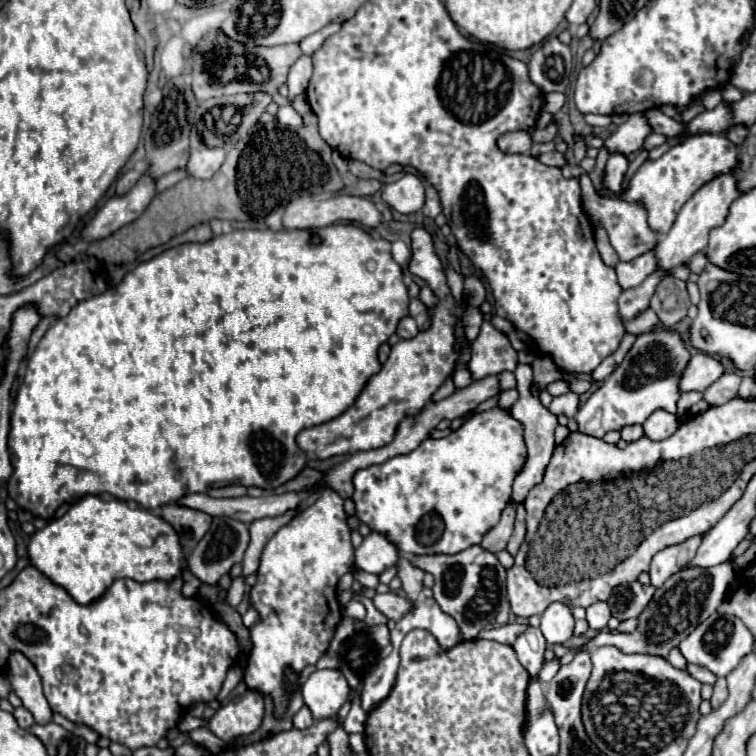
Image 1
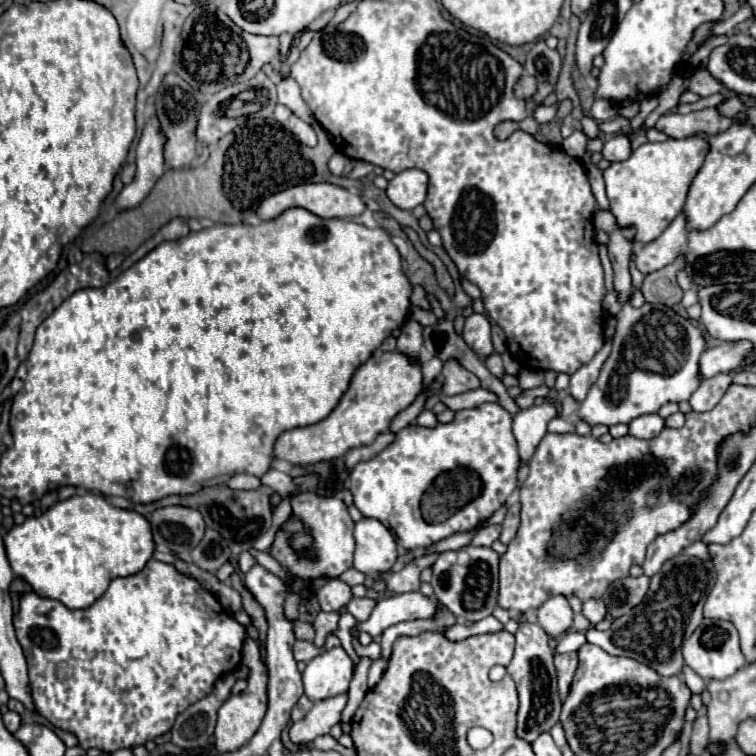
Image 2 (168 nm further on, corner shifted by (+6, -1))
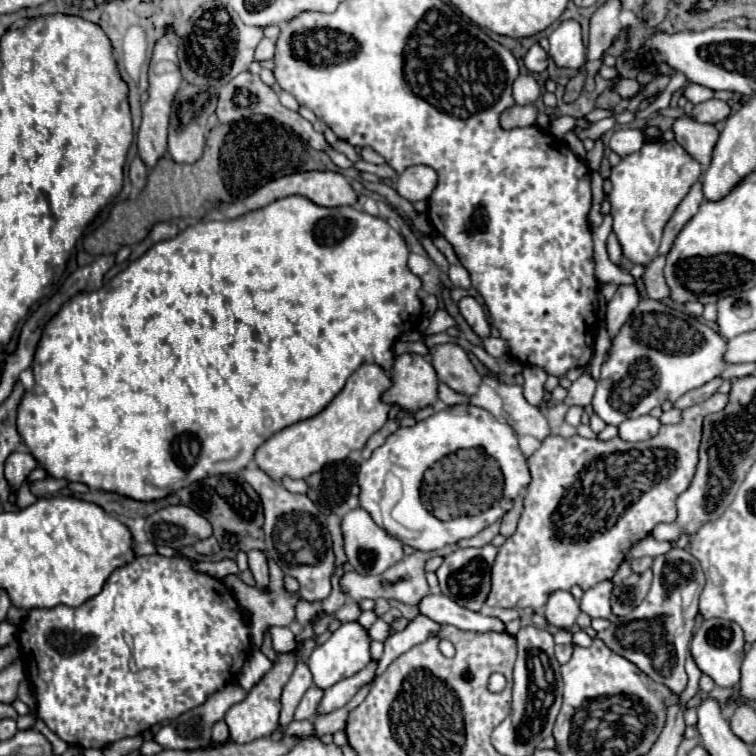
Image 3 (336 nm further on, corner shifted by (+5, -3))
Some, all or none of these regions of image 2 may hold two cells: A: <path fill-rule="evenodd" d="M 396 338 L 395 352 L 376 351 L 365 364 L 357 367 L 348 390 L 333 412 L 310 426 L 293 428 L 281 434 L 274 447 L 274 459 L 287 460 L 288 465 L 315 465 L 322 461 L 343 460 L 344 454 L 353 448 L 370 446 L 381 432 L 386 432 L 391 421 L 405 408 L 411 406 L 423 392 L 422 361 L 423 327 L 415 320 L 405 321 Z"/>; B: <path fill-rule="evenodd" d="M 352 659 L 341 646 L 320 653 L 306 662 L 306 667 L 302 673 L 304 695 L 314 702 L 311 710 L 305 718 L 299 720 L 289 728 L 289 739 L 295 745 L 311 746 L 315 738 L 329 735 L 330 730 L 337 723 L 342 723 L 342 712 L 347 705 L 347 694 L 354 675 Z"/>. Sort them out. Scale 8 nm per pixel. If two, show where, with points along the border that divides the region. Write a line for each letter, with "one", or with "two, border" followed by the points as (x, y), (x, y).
A: two, border (396, 350), (407, 353), (412, 358), (420, 358)
B: two, border (345, 693), (339, 693), (336, 696), (314, 702)

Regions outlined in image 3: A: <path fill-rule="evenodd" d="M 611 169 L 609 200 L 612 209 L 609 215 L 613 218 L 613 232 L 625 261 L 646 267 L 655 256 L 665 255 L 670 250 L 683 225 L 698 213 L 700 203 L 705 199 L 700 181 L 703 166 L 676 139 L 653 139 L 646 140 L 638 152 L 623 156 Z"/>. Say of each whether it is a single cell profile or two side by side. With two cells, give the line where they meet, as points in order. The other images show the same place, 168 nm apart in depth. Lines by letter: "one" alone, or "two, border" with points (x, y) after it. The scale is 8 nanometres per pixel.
A: two, border (699, 180), (693, 183), (667, 220), (662, 230), (657, 250), (659, 253)

